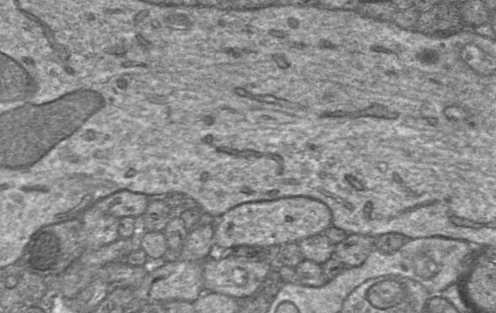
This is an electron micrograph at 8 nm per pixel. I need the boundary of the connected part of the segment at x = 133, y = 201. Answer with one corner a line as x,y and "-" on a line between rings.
121,190
98,200
93,206
118,219
123,217
139,219
150,200
151,197
145,194

